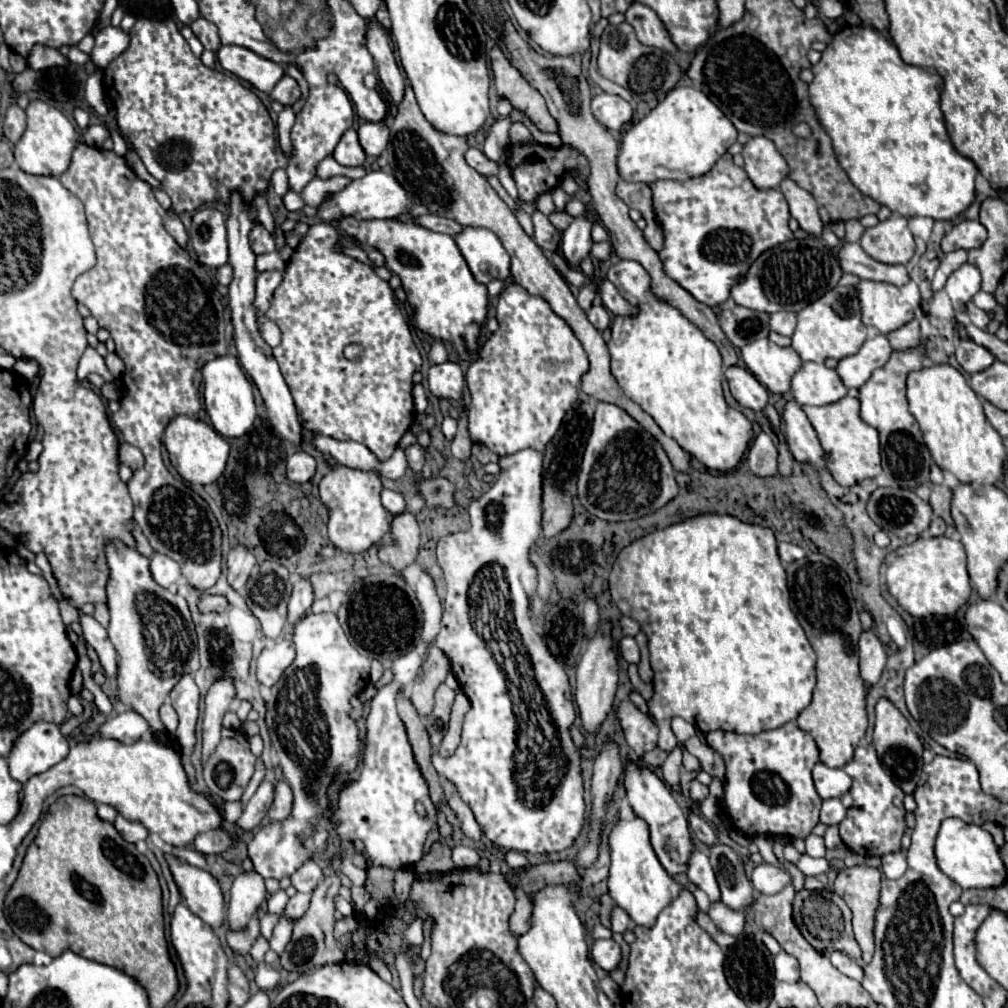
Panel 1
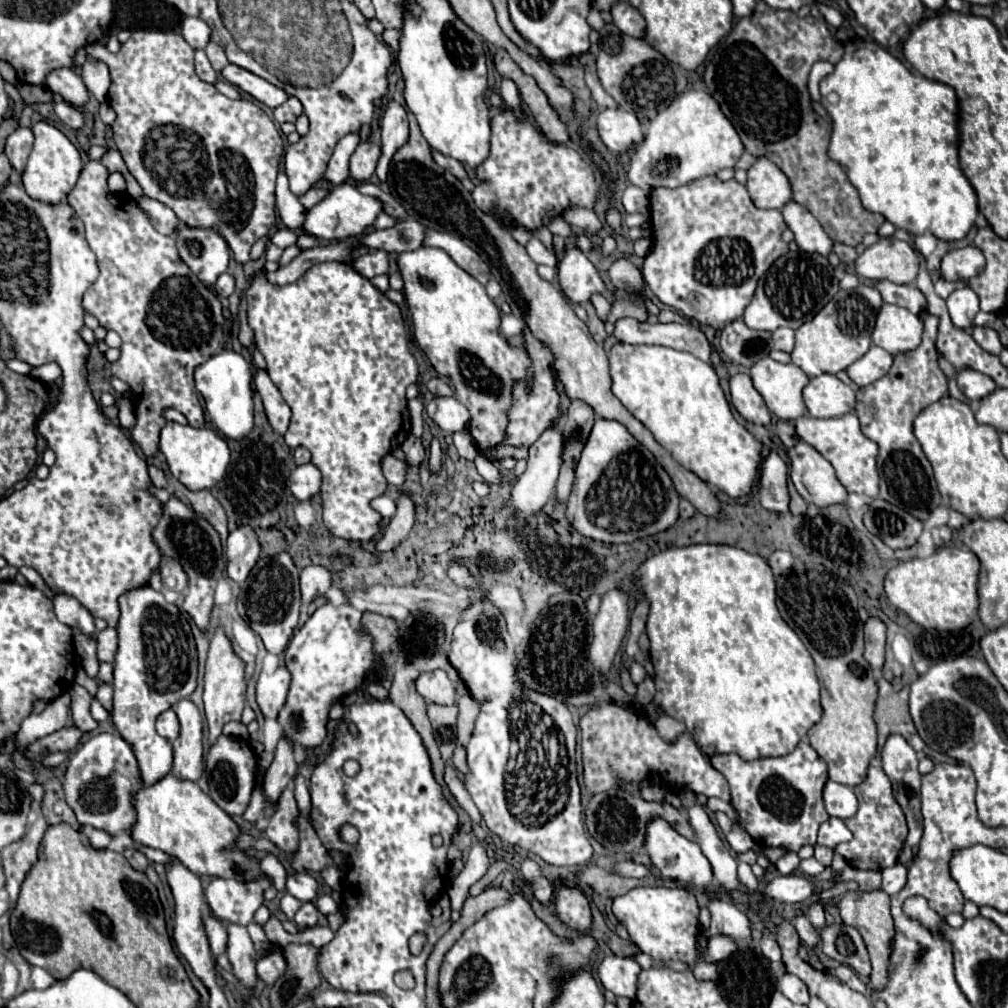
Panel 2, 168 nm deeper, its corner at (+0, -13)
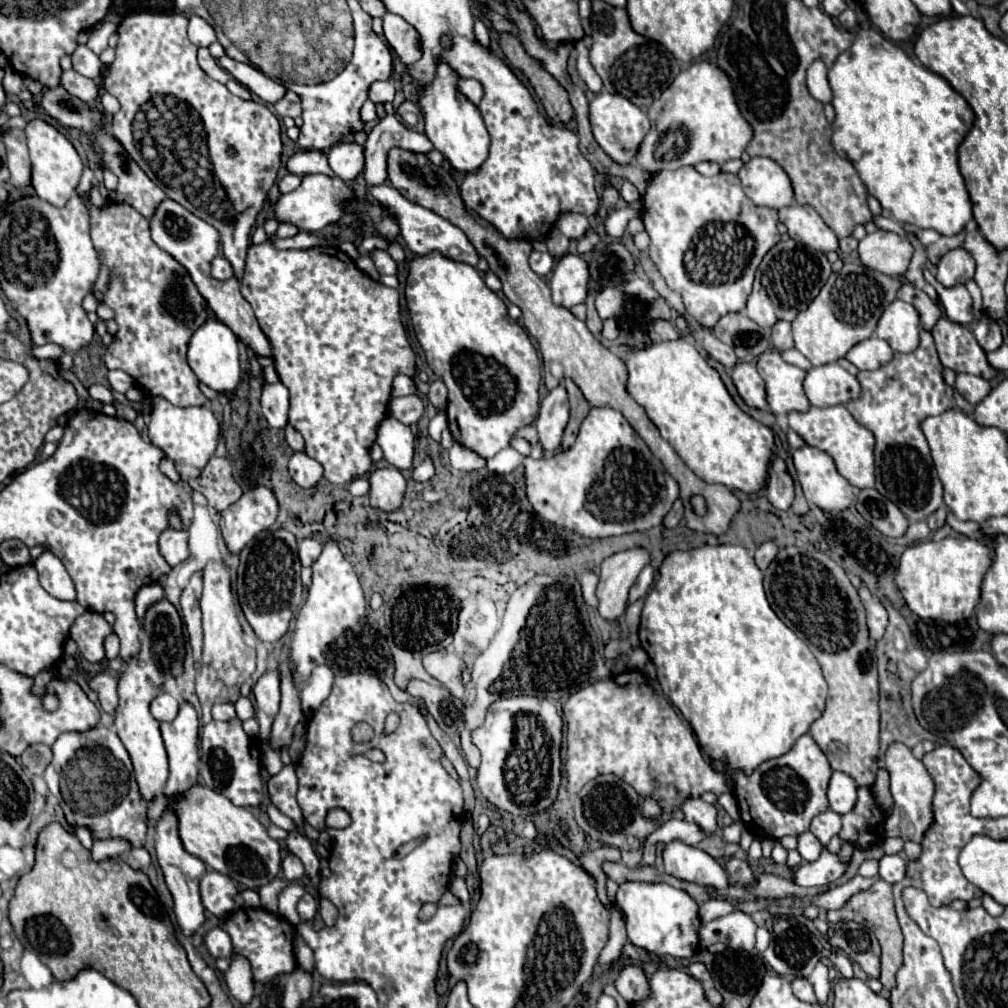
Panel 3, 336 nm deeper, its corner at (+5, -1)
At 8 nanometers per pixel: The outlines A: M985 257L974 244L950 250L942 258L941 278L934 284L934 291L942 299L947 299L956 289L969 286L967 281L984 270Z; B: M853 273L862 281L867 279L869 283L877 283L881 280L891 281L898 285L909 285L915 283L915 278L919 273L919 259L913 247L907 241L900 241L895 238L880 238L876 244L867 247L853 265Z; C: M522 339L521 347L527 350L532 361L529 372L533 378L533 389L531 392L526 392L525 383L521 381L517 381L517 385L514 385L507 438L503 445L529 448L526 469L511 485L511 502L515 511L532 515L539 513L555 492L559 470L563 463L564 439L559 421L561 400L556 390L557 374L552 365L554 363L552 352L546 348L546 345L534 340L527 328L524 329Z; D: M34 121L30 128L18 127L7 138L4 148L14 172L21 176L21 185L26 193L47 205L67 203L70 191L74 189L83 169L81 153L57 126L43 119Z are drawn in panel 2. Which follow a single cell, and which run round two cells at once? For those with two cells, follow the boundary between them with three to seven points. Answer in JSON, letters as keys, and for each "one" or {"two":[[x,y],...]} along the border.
{"A":{"two":[[941,278],[943,277],[949,281],[961,279],[966,282]]},"B":"one","C":{"two":[[558,421],[551,424],[529,448]]},"D":{"two":[[31,129],[33,143],[21,176]]}}

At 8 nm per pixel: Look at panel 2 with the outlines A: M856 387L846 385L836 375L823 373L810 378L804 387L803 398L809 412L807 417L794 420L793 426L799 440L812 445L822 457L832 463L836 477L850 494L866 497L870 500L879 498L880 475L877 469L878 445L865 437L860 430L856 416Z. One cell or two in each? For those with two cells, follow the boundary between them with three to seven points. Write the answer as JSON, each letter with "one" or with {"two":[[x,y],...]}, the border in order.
{"A":{"two":[[853,411],[827,418],[809,416]]}}

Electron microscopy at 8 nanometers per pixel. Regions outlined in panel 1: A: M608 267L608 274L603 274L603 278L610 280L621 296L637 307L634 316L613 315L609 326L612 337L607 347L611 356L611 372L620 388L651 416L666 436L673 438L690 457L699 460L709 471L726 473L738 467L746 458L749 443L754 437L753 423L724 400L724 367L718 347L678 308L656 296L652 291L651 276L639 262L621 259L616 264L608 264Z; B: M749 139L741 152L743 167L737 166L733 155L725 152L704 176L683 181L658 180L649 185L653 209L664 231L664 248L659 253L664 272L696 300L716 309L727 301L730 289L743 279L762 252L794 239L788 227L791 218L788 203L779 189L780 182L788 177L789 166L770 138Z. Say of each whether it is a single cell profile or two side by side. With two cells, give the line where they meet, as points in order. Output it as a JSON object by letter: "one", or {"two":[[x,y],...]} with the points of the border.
{"A":"one","B":{"two":[[743,167],[742,169],[757,187],[778,187]]}}

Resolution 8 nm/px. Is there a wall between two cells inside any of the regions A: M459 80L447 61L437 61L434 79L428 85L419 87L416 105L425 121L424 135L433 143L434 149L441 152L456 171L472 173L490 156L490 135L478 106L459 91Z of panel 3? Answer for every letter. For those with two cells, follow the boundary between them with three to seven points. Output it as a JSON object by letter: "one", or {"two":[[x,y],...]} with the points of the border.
{"A":"one"}

